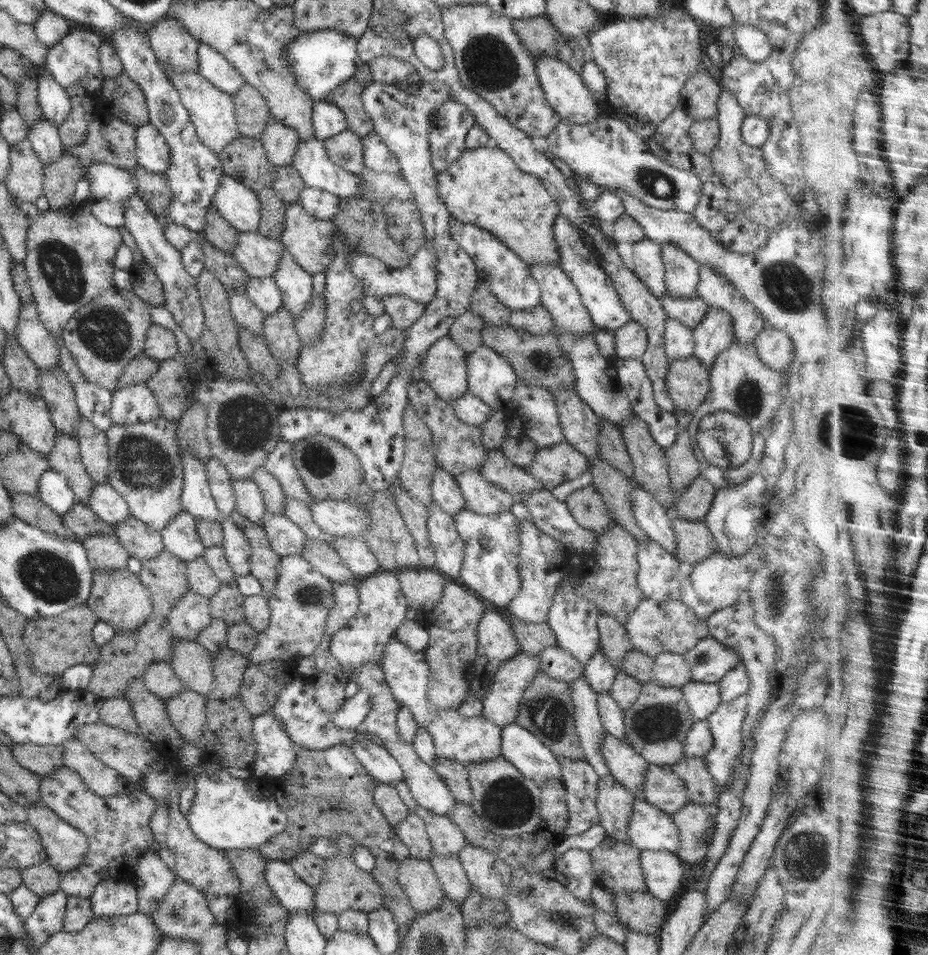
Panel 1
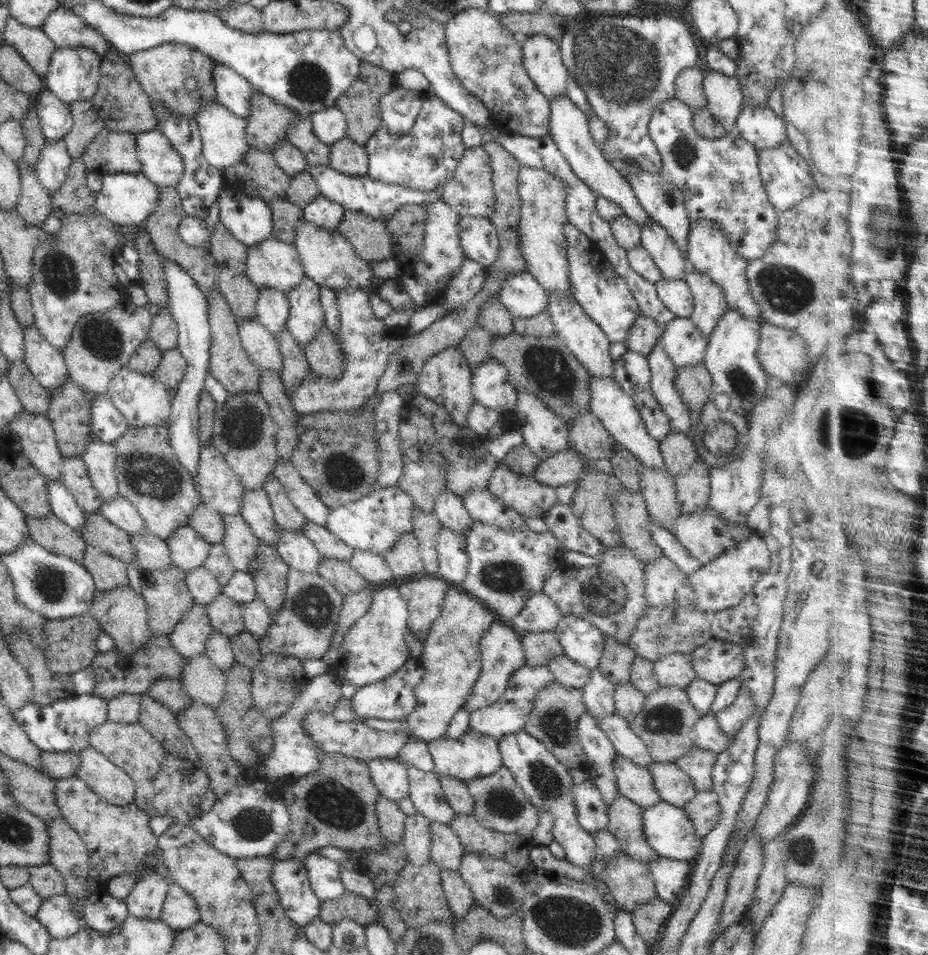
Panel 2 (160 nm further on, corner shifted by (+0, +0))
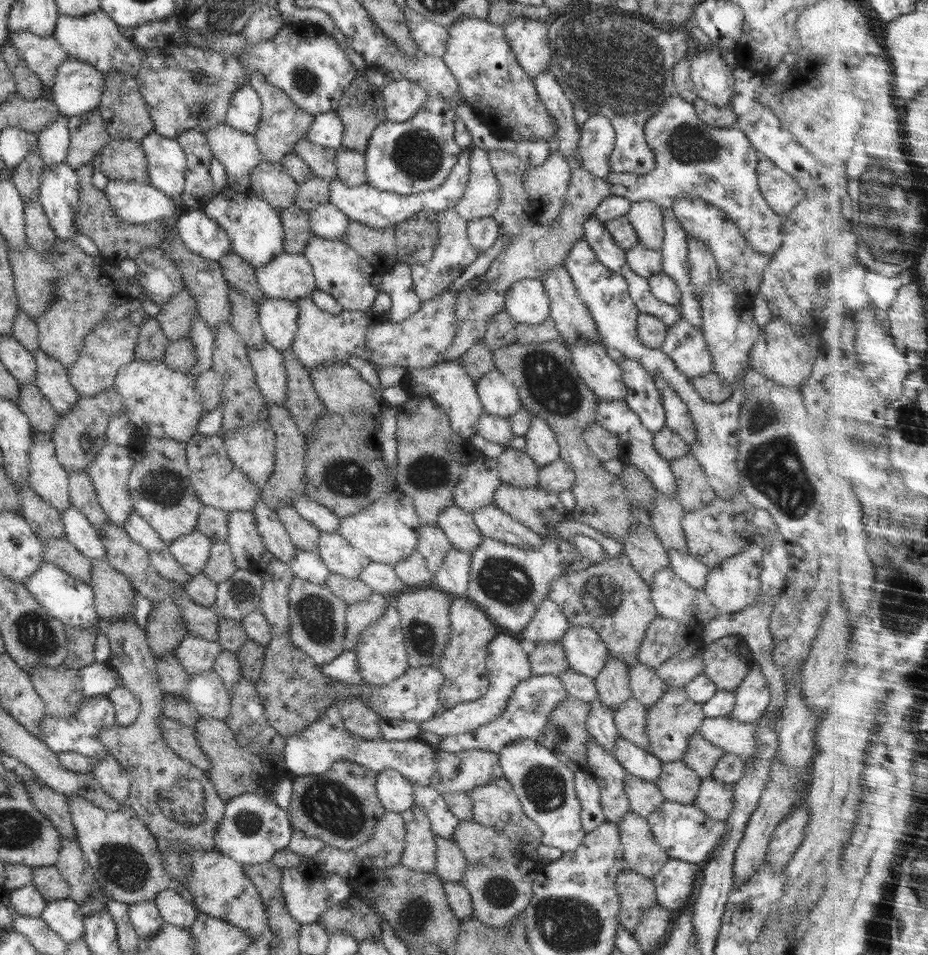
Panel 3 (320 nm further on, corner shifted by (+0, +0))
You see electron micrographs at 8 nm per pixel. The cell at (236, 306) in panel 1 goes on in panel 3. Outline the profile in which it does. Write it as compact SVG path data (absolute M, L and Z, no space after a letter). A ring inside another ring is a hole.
M266 340L256 349L247 349L247 354L265 402L285 406L288 379L283 354Z

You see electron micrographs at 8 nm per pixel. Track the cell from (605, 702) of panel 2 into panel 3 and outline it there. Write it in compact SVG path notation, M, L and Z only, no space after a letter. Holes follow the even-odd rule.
M596 694L596 699L592 700L590 705L590 713L586 724L588 736L606 751L614 755L616 749L616 736L619 736L616 729L613 712L602 706L602 700Z

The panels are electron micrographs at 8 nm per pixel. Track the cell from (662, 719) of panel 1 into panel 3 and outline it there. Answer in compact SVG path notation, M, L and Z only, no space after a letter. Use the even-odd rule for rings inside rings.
M668 687L662 698L647 708L646 732L651 754L662 763L683 761L690 738L694 733L698 733L704 718L701 704L692 702L684 687Z

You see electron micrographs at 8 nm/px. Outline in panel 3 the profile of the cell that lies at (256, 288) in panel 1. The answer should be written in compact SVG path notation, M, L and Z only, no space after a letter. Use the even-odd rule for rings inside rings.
M265 296L260 300L258 307L259 323L265 340L282 354L292 349L299 320L296 302Z

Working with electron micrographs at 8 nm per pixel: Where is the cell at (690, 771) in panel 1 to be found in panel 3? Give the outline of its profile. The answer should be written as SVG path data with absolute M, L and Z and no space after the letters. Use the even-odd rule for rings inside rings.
M694 733L688 744L688 750L683 757L683 764L688 765L696 774L703 779L713 771L713 768L718 763L718 760L726 754L720 748L716 748L704 740L702 735Z

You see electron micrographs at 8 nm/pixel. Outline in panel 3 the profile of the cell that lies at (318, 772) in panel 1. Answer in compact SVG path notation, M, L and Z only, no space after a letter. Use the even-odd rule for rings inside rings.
M339 761L326 772L292 775L291 779L294 790L288 815L294 832L319 838L342 851L349 851L370 840L385 812L375 787L377 773L350 761Z

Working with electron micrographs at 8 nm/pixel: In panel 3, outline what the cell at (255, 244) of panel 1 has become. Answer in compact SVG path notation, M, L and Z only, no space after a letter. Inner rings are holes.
M284 252L264 267L255 269L254 276L268 298L296 302L299 298L311 296L317 288L312 268L304 254L290 255Z

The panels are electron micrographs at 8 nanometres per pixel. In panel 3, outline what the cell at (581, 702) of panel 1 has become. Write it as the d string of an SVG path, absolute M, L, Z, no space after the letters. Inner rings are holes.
M592 736L586 744L588 752L589 773L596 778L599 788L601 807L607 823L620 825L622 817L628 813L629 800L624 792L624 781L627 772L618 763L614 755L606 753Z

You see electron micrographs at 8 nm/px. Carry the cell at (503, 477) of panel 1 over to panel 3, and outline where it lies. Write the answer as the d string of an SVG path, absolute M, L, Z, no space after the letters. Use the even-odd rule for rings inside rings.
M501 483L493 503L539 534L544 541L557 538L551 530L557 522L572 519L571 512L564 508L558 494L540 487L520 488Z

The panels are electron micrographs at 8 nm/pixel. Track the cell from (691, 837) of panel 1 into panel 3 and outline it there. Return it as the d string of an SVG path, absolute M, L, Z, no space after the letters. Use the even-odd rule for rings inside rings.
M711 774L701 779L698 794L692 805L716 822L726 821L733 807L733 786L720 782Z

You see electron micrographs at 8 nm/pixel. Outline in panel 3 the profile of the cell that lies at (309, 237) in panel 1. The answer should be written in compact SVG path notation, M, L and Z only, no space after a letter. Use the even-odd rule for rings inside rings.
M314 235L306 243L304 256L308 260L316 287L335 298L345 311L365 311L373 306L382 285L382 274L374 271L371 263L349 248L342 240L328 240Z

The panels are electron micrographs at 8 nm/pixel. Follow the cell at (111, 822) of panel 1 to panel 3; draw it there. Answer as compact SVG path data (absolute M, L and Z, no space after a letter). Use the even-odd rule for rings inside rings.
M68 796L67 803L78 836L76 840L104 893L130 905L155 900L159 892L173 887L171 876L165 872L162 864L158 839L136 817L132 808L124 804L118 811L106 812L81 796Z

